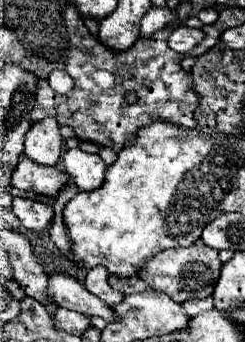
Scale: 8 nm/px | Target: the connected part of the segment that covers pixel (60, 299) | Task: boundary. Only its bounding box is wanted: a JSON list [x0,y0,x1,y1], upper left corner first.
[47,271,113,321]

